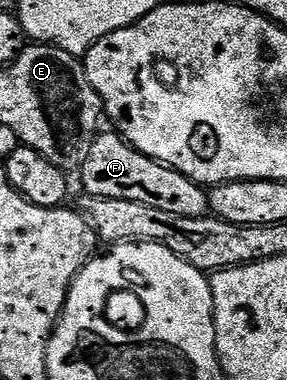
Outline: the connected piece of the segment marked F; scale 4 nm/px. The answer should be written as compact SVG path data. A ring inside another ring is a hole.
M97 133L96 139L92 141L90 156L86 156L84 165L78 171L78 177L84 181L85 195L150 204L150 208L158 208L161 212L174 212L174 216L203 218L209 213L209 191L199 182L194 182L182 172L138 152L129 142L125 142L119 133L104 133Z

